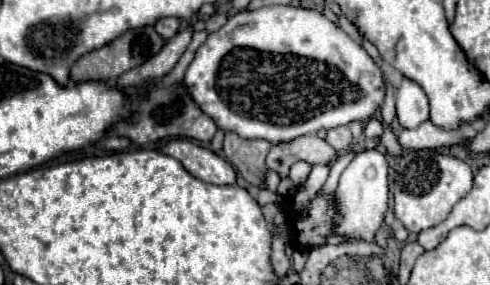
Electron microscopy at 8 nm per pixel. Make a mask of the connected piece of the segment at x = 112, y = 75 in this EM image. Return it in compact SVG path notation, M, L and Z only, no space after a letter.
M144 26L144 28L136 28L136 30L126 30L126 34L118 36L114 42L98 48L98 50L90 50L86 52L82 58L78 58L78 62L70 68L70 80L72 82L84 82L84 80L106 80L106 82L114 82L118 80L118 76L122 76L126 70L140 66L142 62L146 62L150 56L154 56L156 52L160 52L160 48L164 46L162 36L154 30L154 26Z

